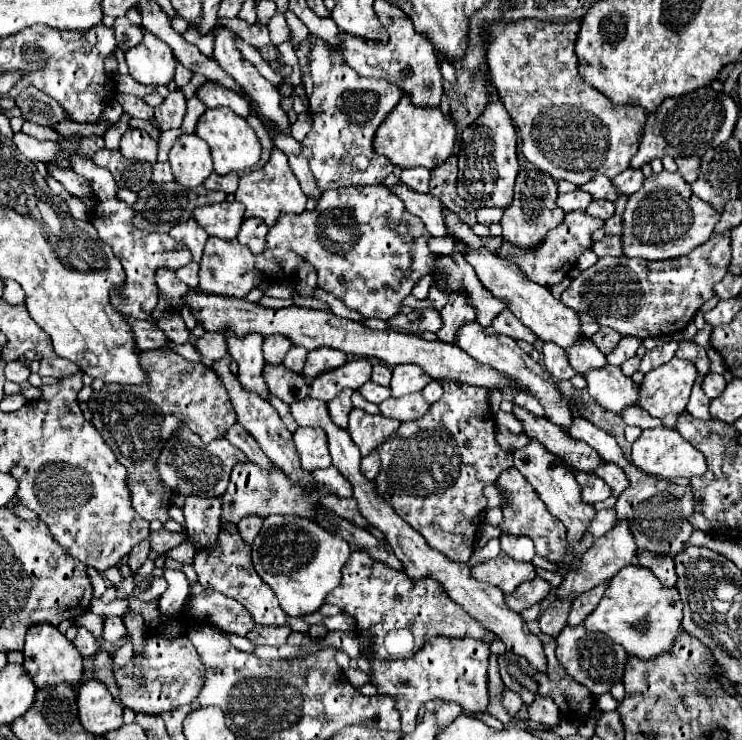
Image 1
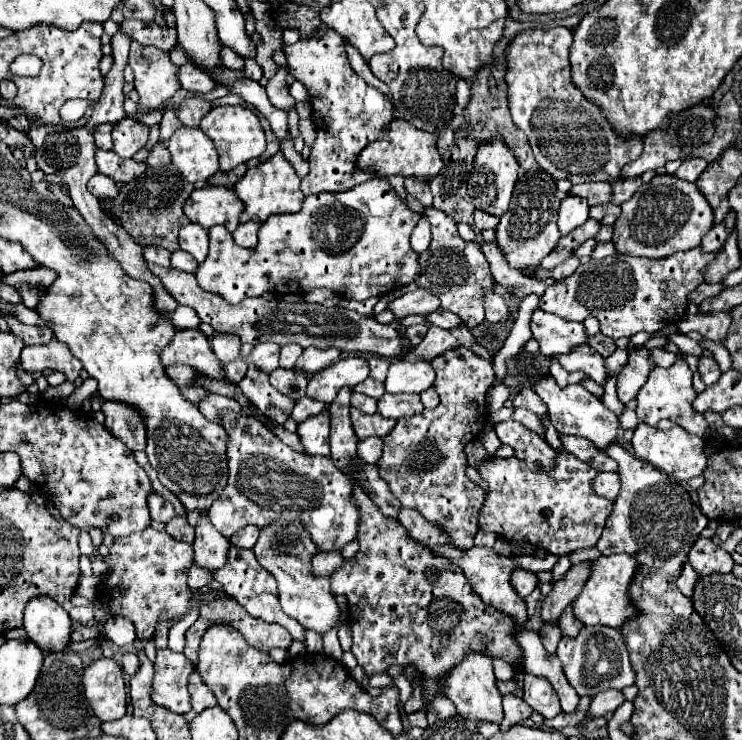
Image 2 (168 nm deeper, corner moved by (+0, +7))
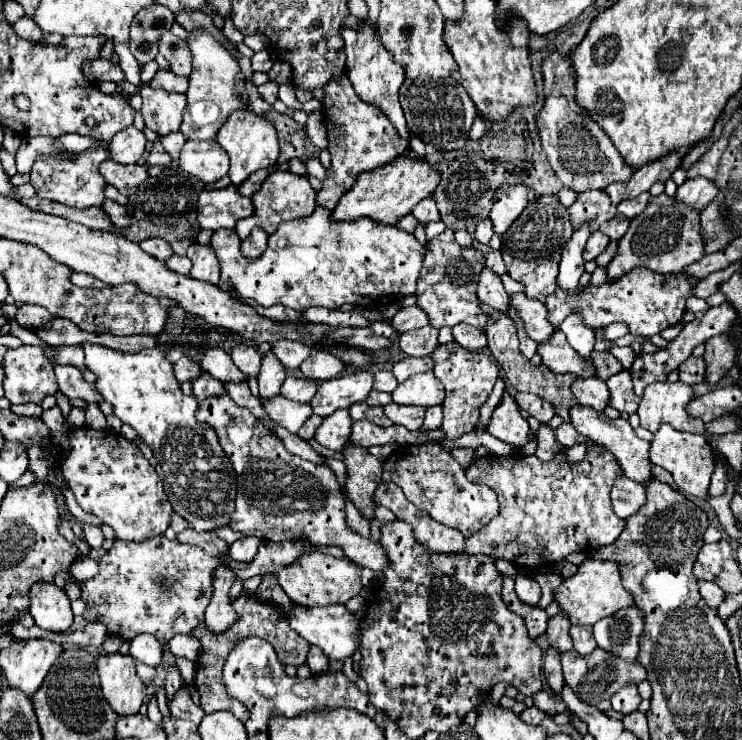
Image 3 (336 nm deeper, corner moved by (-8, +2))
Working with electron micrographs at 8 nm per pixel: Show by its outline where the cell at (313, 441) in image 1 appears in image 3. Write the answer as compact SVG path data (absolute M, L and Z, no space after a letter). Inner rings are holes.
M336 410L336 414L330 414L318 428L316 428L316 440L324 448L332 452L340 452L344 444L348 442L352 432L352 418L348 410Z

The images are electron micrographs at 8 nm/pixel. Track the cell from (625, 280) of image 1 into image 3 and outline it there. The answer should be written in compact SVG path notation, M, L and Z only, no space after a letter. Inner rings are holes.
M630 270L624 274L624 278L618 278L616 282L604 282L600 286L584 286L580 294L564 294L564 290L556 290L552 296L546 298L548 308L548 322L554 326L560 326L572 310L582 316L584 326L590 330L600 330L606 324L612 322L624 322L628 326L630 334L642 334L642 336L656 336L662 330L680 324L684 312L686 312L686 300L692 296L692 286L696 286L698 280L692 276L680 272L680 274L656 274L652 270Z

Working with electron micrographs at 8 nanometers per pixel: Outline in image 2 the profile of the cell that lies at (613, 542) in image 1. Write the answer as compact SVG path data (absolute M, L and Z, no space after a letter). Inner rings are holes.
M588 561L570 567L570 571L554 583L550 595L542 601L542 611L540 617L544 623L558 623L560 613L578 597L584 581L588 579Z

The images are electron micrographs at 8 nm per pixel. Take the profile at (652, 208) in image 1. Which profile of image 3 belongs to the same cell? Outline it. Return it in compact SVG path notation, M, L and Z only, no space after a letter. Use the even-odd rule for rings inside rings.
M650 196L644 214L638 214L630 222L628 232L620 238L618 252L608 264L608 280L616 280L636 266L644 266L660 274L682 272L702 256L704 240L700 238L700 214L696 214L696 210L688 210L688 206L684 206L676 196Z

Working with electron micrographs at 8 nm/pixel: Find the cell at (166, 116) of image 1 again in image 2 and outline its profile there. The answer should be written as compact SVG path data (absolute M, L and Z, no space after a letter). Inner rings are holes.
M172 107L164 111L164 117L160 121L160 141L166 143L176 129L180 129L180 121L176 121L176 107Z

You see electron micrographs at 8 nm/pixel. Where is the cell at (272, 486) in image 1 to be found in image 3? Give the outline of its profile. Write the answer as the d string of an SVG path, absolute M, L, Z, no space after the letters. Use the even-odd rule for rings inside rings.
M230 396L204 400L196 418L208 422L216 430L220 446L236 470L238 496L228 528L270 542L304 538L318 548L338 546L352 562L374 572L388 566L386 554L378 542L362 538L348 528L338 478L326 464L314 464L288 454L284 444L260 420L236 406Z

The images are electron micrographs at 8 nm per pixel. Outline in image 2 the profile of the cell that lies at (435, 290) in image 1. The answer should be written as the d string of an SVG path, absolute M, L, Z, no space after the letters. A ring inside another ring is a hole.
M416 289L412 293L406 293L398 299L394 299L388 309L394 313L394 319L400 321L408 315L426 315L436 309L436 297L428 297L424 289Z

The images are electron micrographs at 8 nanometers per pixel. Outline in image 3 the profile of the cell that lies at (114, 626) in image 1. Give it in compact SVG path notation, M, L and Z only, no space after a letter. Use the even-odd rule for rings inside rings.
M138 634L136 638L128 640L128 644L130 644L132 658L136 658L148 666L158 666L162 662L162 646L150 634Z

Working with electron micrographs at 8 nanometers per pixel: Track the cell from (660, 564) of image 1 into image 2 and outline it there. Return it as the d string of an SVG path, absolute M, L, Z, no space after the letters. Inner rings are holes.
M684 563L684 569L682 569L682 575L678 577L678 581L676 581L676 585L678 585L678 589L684 593L684 595L692 595L692 591L694 591L694 587L696 587L696 583L700 581L700 575L692 569L692 565L688 565L688 563Z

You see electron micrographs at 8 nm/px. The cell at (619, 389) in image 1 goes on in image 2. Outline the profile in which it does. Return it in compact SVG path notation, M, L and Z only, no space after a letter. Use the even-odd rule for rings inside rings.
M578 345L574 347L570 353L566 355L554 355L558 359L558 363L568 369L568 371L582 371L586 373L590 379L594 379L596 383L604 385L606 381L606 373L604 373L604 359L600 357L600 353L596 353L592 347L588 345Z

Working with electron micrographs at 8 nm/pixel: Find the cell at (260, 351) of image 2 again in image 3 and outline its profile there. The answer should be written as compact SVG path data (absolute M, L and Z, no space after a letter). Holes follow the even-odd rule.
M270 350L262 358L262 368L260 368L260 374L258 374L260 398L266 400L266 398L272 398L274 394L278 394L284 378L286 378L286 368L276 358L276 354L272 354L272 350Z

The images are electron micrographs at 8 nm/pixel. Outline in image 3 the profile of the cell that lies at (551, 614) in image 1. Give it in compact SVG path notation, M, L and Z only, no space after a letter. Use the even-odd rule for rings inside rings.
M552 646L548 648L548 652L544 656L544 678L552 692L556 692L556 694L562 692L564 676L562 676L562 666L560 666L560 652L552 650Z

